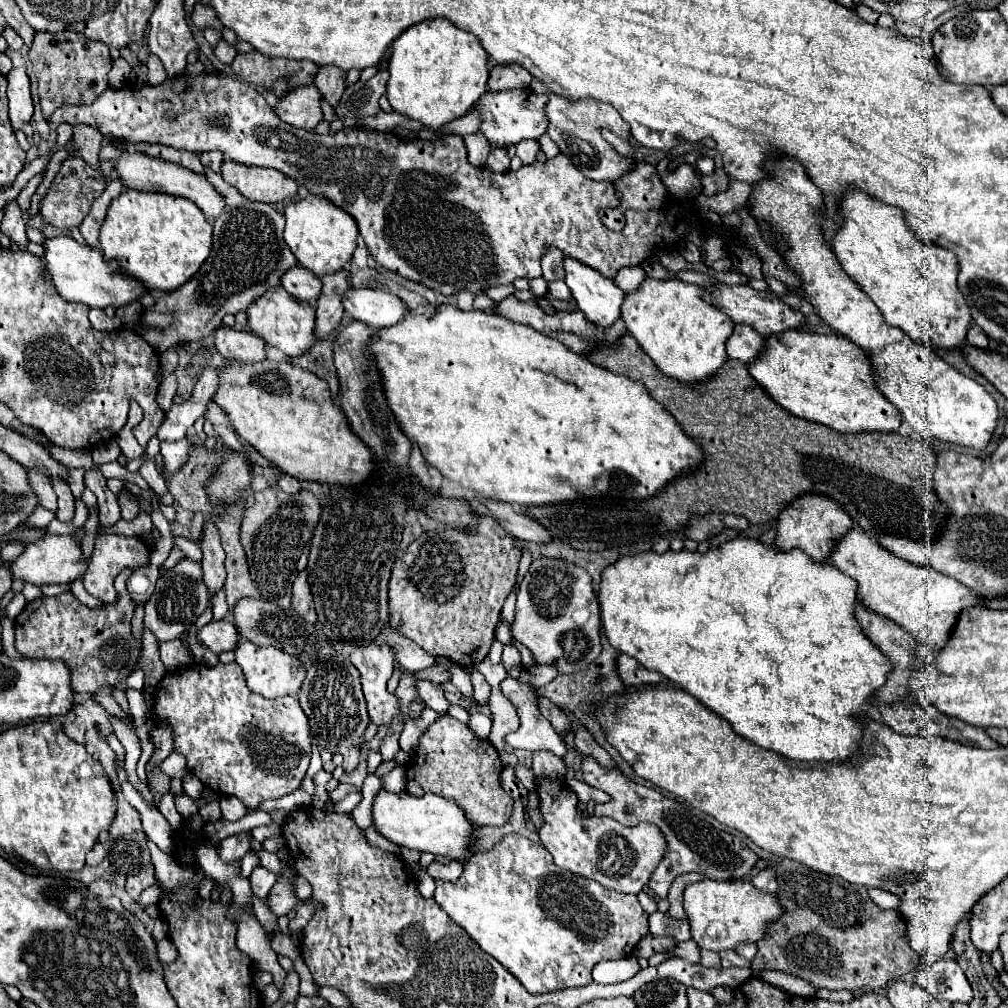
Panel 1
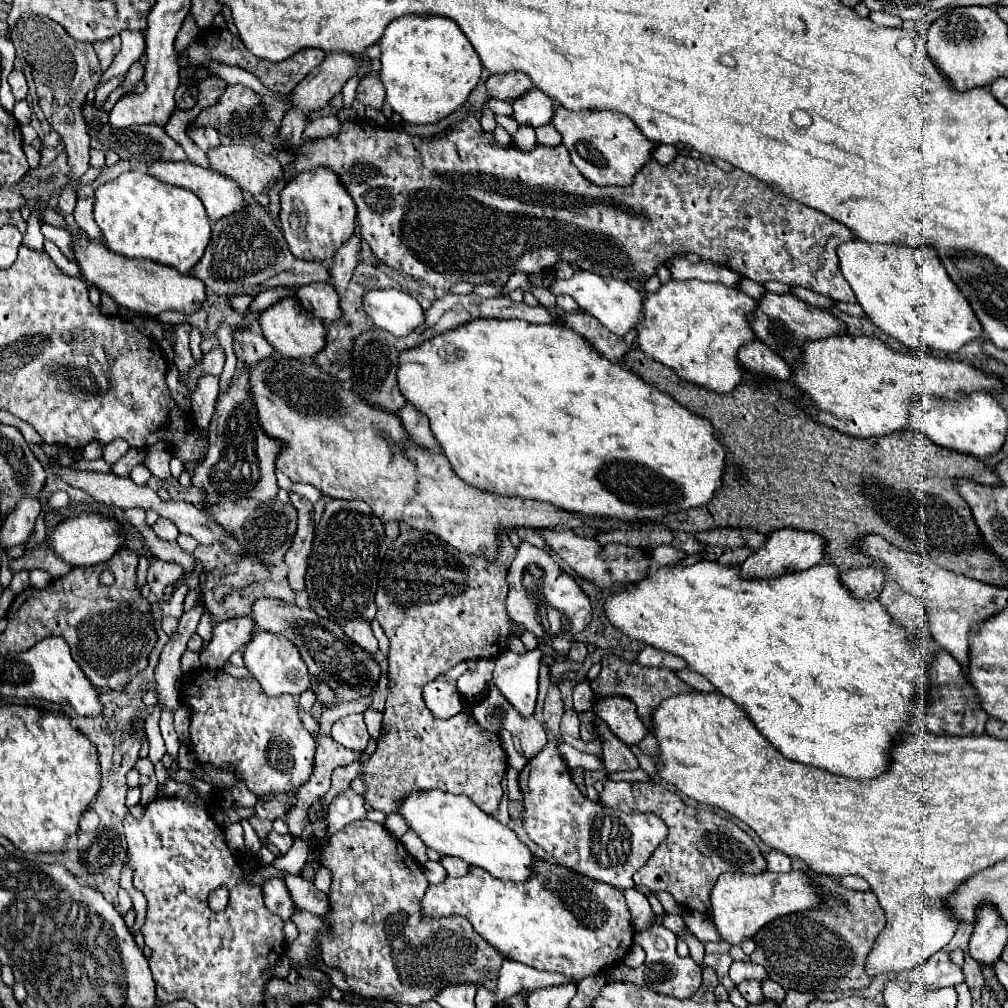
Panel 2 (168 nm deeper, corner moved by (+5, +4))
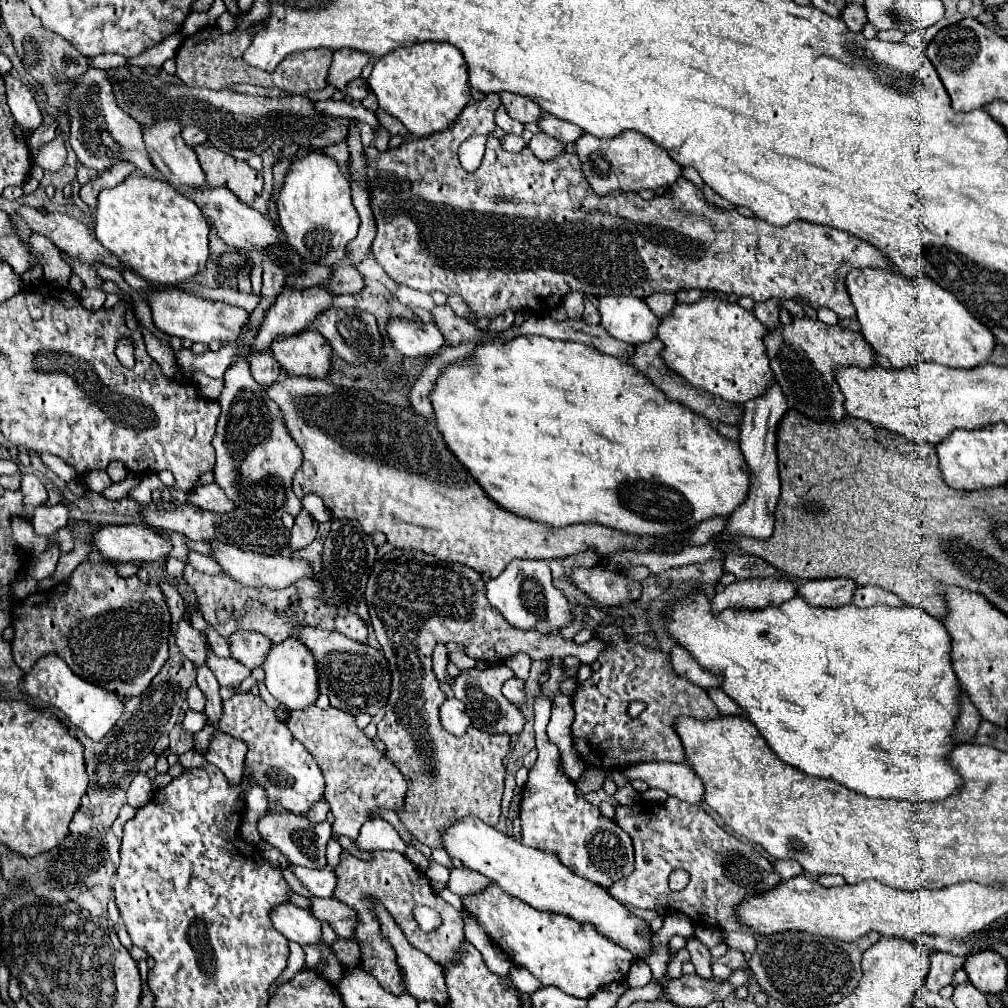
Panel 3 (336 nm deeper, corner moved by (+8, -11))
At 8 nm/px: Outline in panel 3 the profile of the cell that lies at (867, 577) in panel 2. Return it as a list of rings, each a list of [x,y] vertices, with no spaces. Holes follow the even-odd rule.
[[[821,578],[797,586],[797,596],[805,598],[811,606],[841,606],[851,604],[855,588],[857,584],[851,578]]]

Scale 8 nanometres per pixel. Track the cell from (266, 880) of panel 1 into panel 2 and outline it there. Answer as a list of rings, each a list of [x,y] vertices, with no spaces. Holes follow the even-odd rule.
[[[278,877],[266,879],[266,881],[262,883],[262,893],[264,893],[264,903],[266,903],[266,907],[268,907],[274,915],[282,917],[284,921],[288,921],[288,919],[292,917],[292,913],[294,913],[294,903],[292,903],[292,899],[290,899],[290,895],[288,895],[286,885],[284,885],[282,879],[278,879]]]

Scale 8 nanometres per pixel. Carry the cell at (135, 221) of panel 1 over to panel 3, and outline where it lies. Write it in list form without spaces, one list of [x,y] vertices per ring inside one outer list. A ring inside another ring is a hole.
[[[131,174],[115,188],[101,190],[95,210],[97,240],[135,274],[175,286],[205,270],[209,258],[209,224],[201,208],[165,180]]]

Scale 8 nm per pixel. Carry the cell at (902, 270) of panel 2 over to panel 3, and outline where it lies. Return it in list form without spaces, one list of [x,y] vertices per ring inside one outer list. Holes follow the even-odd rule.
[[[863,268],[849,272],[847,290],[865,340],[885,356],[895,370],[913,368],[921,362],[957,368],[983,366],[997,344],[991,330],[975,320],[951,292],[945,292],[933,280],[905,278],[879,268]]]

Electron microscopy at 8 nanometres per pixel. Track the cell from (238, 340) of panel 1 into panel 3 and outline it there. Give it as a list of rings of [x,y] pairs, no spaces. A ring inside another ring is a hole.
[[[271,352],[267,354],[255,354],[249,358],[249,364],[251,364],[251,374],[253,378],[263,384],[263,386],[271,386],[275,384],[281,374],[283,374],[283,368],[281,364],[275,360],[275,356]]]

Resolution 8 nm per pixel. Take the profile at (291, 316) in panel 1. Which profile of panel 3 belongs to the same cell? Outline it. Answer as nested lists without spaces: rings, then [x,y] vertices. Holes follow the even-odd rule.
[[[307,330],[299,336],[279,338],[273,342],[271,352],[291,376],[325,378],[331,372],[331,346],[315,330]]]

